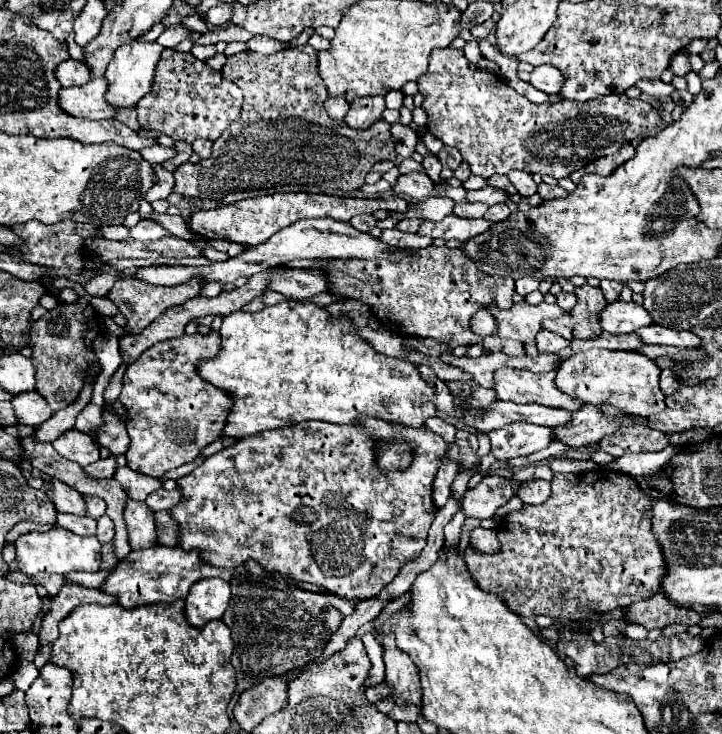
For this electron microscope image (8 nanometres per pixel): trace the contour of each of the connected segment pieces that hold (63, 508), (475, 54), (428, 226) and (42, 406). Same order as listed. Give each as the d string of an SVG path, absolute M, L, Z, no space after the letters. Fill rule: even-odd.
M46 479L42 485L42 491L50 497L58 513L72 513L72 515L84 515L86 503L82 495L74 489L70 489L66 483L58 479Z
M468 41L468 43L466 43L466 47L464 47L464 55L466 55L466 59L472 61L472 63L478 63L478 61L484 57L476 41Z
M446 215L442 221L422 221L418 227L418 235L426 237L440 237L444 241L448 239L458 239L458 241L468 241L470 237L484 233L492 223L486 219L460 219L454 215Z
M28 391L12 397L12 409L20 425L42 425L52 417L52 409L46 405L46 399L38 391Z

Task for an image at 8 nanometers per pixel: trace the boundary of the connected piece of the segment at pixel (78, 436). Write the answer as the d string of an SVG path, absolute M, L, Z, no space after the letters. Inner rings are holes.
M70 429L70 431L62 433L52 445L62 457L66 457L68 461L74 461L82 467L100 459L96 441L78 429Z

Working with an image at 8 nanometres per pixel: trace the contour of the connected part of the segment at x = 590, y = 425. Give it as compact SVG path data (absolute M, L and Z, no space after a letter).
M582 405L572 413L570 425L554 427L554 441L560 441L568 447L582 447L598 443L602 437L620 429L622 423L618 419L606 419L598 407Z

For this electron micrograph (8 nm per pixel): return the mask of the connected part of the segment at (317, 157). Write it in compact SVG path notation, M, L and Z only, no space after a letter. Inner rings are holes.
M310 45L282 49L274 55L244 51L230 55L222 67L222 77L236 83L244 91L244 105L238 121L234 121L216 141L212 157L198 163L184 163L174 171L174 191L182 197L214 199L226 197L226 203L250 199L270 193L324 193L326 189L350 193L364 185L364 177L378 161L396 161L396 151L390 137L390 123L380 119L366 131L350 129L344 121L326 115L324 101L328 91L318 75L316 51Z

